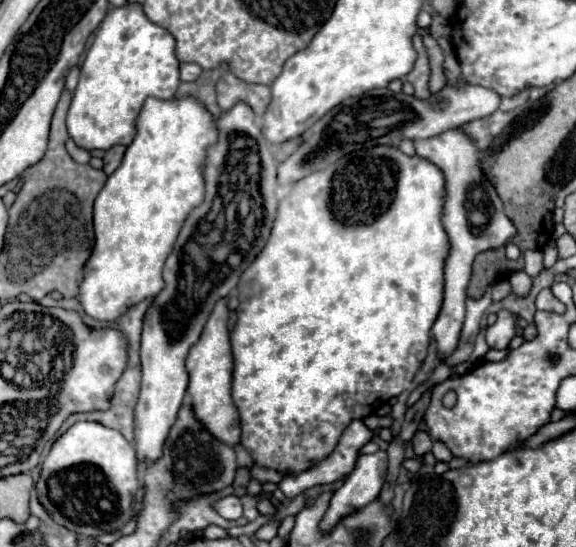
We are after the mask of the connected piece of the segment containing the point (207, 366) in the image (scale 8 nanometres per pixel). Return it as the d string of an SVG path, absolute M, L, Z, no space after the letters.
M221 298L199 338L199 342L191 348L187 356L187 372L189 372L189 396L195 410L195 416L199 422L207 426L207 430L217 436L221 442L235 446L241 438L241 424L239 424L239 412L231 398L231 372L233 372L233 356L231 356L231 344L229 344L229 308L227 298Z

